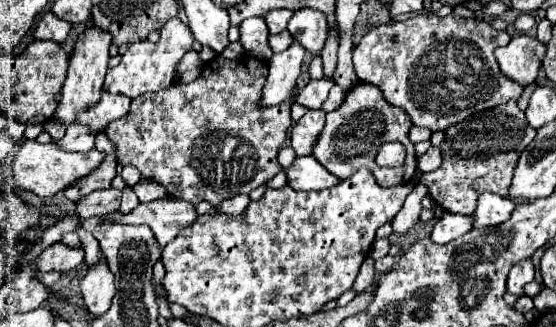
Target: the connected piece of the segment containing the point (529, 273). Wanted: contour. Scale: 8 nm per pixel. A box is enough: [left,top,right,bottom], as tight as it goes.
[507,258,535,296]

